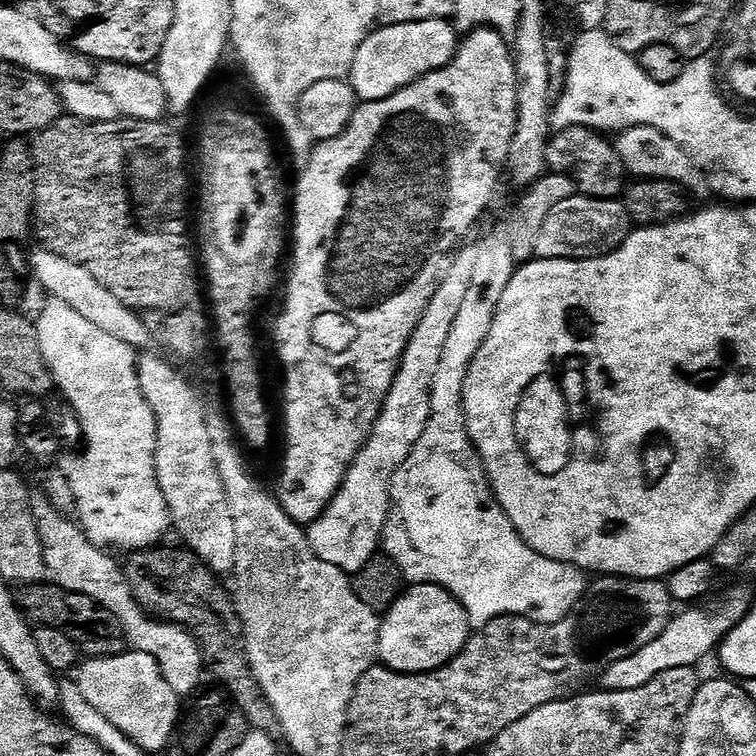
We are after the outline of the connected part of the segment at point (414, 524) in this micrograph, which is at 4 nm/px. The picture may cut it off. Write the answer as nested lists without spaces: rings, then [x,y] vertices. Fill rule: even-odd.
[[[507,231],[490,233],[481,244],[478,244],[476,253],[478,254],[478,266],[474,266],[474,282],[466,294],[466,302],[462,302],[462,310],[458,310],[458,318],[454,320],[454,330],[450,330],[450,338],[446,338],[446,346],[442,346],[442,362],[438,362],[438,374],[434,374],[432,413],[426,422],[426,430],[422,434],[422,438],[418,438],[416,449],[410,454],[410,458],[406,458],[406,462],[402,462],[400,469],[392,475],[392,503],[388,506],[382,548],[387,555],[391,556],[392,561],[398,565],[403,579],[409,585],[437,584],[445,588],[450,594],[454,594],[454,598],[458,598],[460,605],[468,611],[468,622],[473,626],[486,625],[499,616],[524,616],[536,626],[553,624],[559,620],[566,619],[576,609],[576,605],[580,603],[581,598],[584,597],[586,591],[585,573],[581,569],[575,568],[573,564],[554,562],[550,558],[538,554],[530,546],[526,546],[526,542],[518,534],[518,530],[512,525],[510,518],[502,510],[502,506],[496,501],[496,495],[492,493],[492,485],[488,482],[488,473],[485,472],[484,463],[480,461],[480,455],[477,454],[475,446],[472,445],[472,439],[468,437],[466,422],[464,421],[464,383],[466,382],[466,374],[470,370],[472,359],[476,357],[478,350],[482,350],[482,342],[486,342],[486,338],[490,334],[490,326],[496,317],[496,307],[500,305],[502,294],[506,290],[506,286],[510,286],[512,275],[516,273],[518,267],[518,261],[514,258],[514,250],[512,249],[512,238]]]

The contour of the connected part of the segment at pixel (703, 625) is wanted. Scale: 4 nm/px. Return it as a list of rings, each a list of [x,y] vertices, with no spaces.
[[[732,588],[728,597],[721,604],[713,608],[700,608],[704,606],[692,606],[681,614],[673,615],[672,621],[654,638],[654,642],[646,642],[642,650],[630,654],[630,658],[622,658],[622,662],[614,662],[605,668],[599,677],[598,683],[601,689],[609,692],[621,692],[622,690],[638,690],[638,686],[646,686],[658,674],[666,670],[678,670],[678,666],[691,668],[699,665],[699,660],[704,660],[708,655],[717,651],[718,645],[727,636],[732,628],[737,628],[748,609],[753,607],[754,600],[744,588]]]

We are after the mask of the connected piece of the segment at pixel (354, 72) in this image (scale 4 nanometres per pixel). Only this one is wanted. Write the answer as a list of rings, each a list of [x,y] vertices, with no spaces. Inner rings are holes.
[[[448,20],[384,24],[373,29],[363,40],[355,54],[348,81],[357,99],[365,103],[381,101],[418,78],[446,67],[456,56],[457,47],[458,32]]]

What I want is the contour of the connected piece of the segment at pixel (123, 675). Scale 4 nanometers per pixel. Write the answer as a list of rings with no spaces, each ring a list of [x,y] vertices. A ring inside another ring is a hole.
[[[131,649],[114,656],[85,659],[75,681],[86,702],[109,722],[114,722],[114,726],[142,750],[149,754],[163,753],[172,743],[172,733],[182,715],[182,700],[170,690],[170,682],[166,682],[161,667],[150,654]]]

